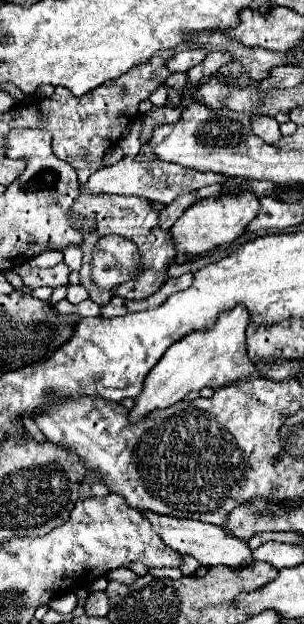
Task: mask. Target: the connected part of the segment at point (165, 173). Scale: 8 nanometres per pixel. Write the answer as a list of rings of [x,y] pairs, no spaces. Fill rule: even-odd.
[[[125,156],[119,160],[115,166],[103,166],[97,170],[81,190],[85,194],[125,194],[125,196],[141,196],[147,200],[155,200],[161,204],[173,202],[177,196],[199,190],[209,184],[225,184],[229,178],[217,172],[199,172],[199,170],[189,170],[171,162],[161,162],[161,160],[151,160],[151,162],[139,162],[135,158]]]

